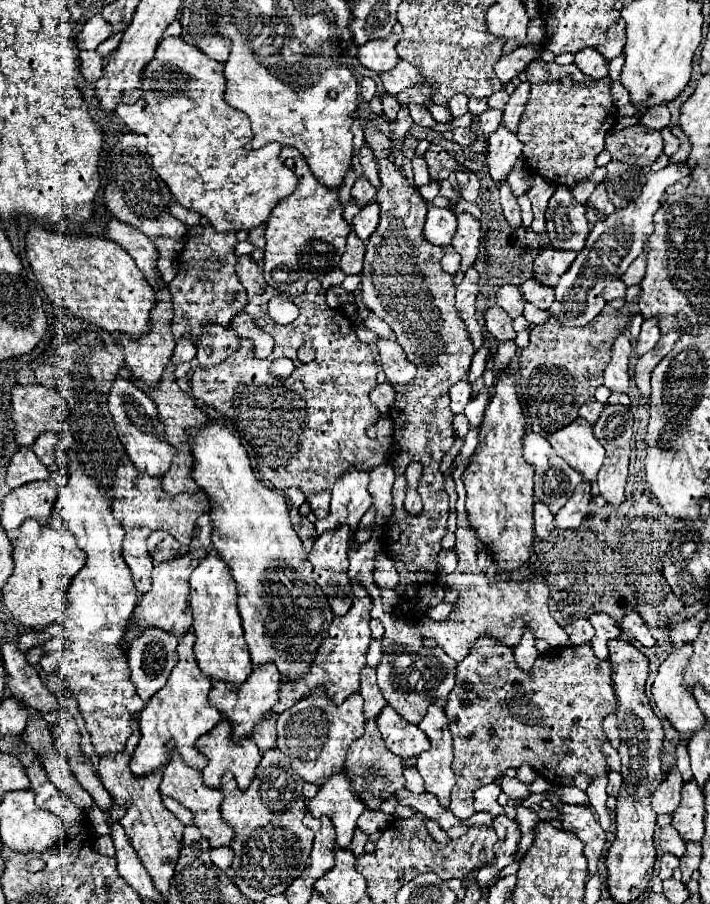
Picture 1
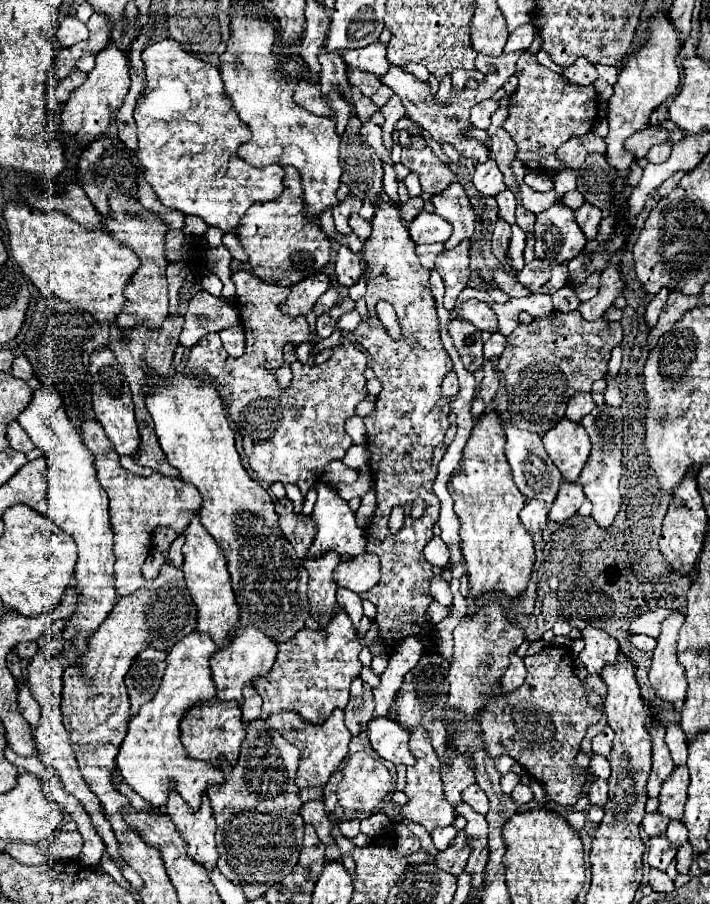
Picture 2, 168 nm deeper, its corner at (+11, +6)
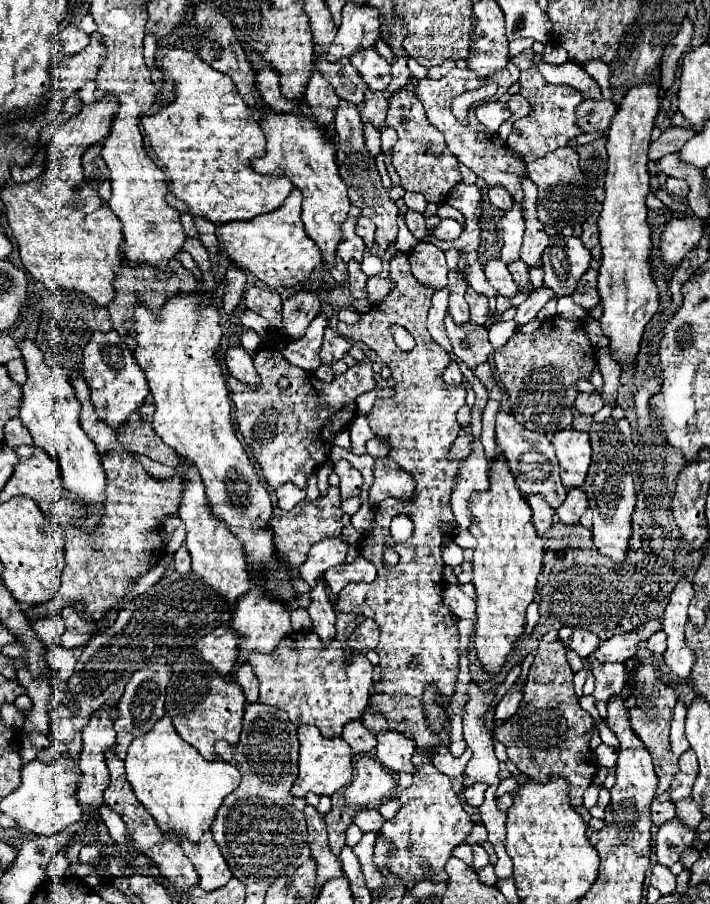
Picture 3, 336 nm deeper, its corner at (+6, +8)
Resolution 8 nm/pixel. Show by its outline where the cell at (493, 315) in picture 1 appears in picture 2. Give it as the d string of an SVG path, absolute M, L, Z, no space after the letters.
M468 300L462 304L462 318L472 322L478 330L486 332L498 332L498 318L496 312L480 300Z

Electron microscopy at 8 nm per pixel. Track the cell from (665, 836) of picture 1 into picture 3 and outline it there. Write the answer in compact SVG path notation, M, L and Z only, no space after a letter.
M653 800L653 806L651 806L651 820L661 826L665 822L669 822L671 818L675 818L675 804L673 802L659 802L659 800Z

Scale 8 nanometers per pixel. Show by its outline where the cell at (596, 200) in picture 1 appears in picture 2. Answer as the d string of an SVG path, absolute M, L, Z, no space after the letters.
M584 202L574 214L576 214L576 222L578 222L578 226L582 228L582 232L586 234L586 238L592 240L592 236L594 236L596 230L598 230L598 224L600 224L604 212L602 212L600 208L592 206L590 202Z

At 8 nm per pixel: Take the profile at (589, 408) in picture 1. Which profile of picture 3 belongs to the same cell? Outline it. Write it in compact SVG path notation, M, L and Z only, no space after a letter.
M593 390L591 394L579 394L577 396L577 408L581 414L595 414L597 410L603 408L603 400L601 400L601 394L599 390Z

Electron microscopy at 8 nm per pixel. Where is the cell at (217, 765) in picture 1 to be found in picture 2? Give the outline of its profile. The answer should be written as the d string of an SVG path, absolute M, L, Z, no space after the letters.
M212 700L210 704L192 708L182 720L182 744L190 758L216 762L218 756L224 756L230 764L234 764L238 760L240 744L244 738L246 738L246 730L242 724L242 714L238 704L234 704L234 700L230 702Z

